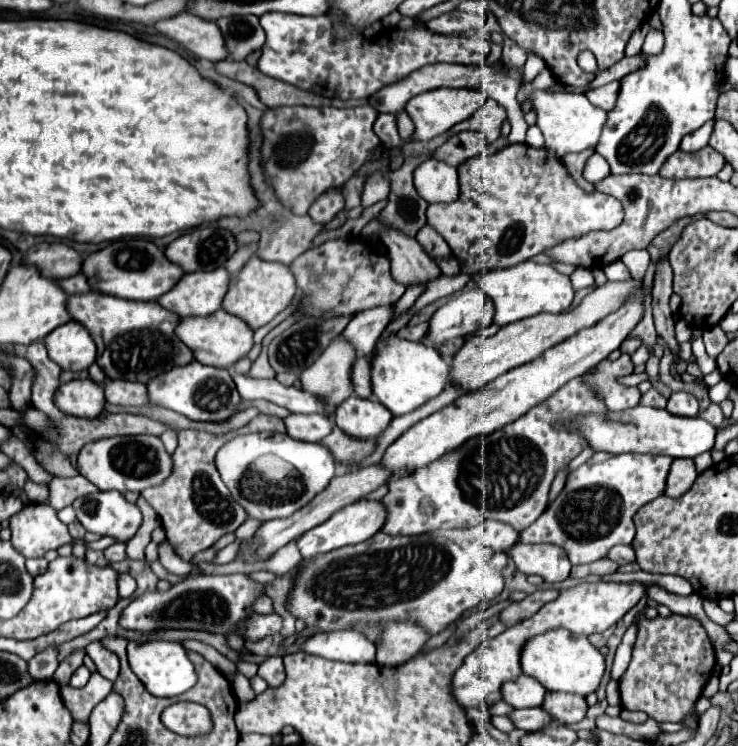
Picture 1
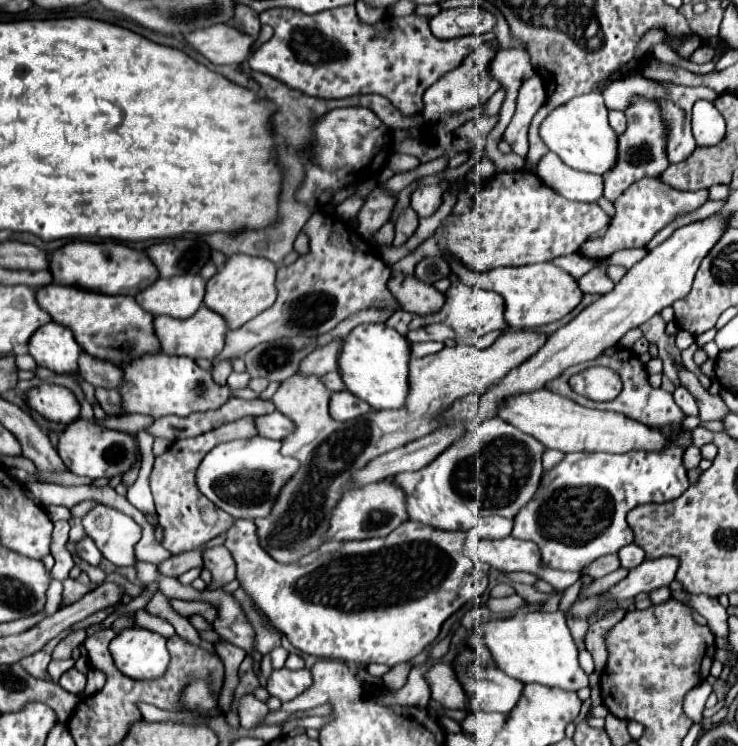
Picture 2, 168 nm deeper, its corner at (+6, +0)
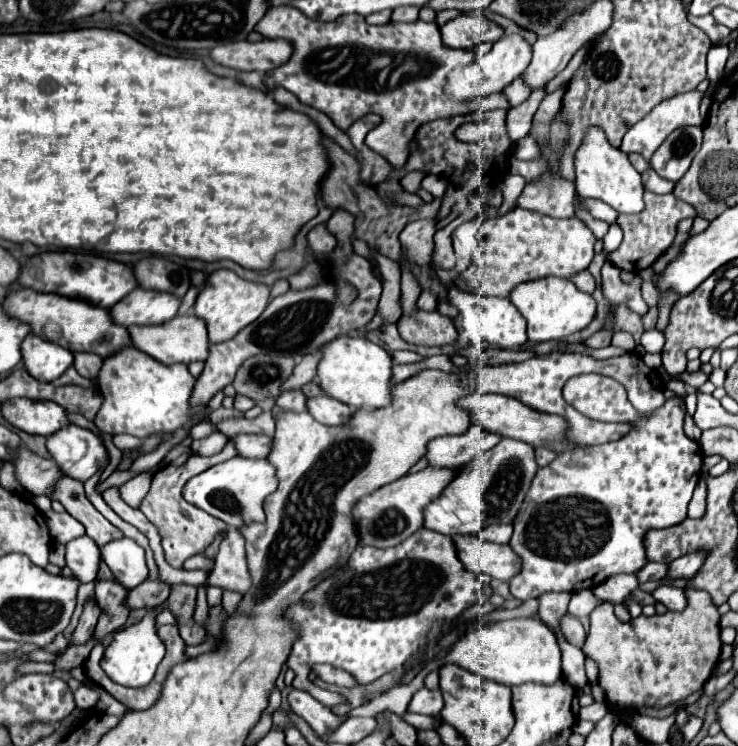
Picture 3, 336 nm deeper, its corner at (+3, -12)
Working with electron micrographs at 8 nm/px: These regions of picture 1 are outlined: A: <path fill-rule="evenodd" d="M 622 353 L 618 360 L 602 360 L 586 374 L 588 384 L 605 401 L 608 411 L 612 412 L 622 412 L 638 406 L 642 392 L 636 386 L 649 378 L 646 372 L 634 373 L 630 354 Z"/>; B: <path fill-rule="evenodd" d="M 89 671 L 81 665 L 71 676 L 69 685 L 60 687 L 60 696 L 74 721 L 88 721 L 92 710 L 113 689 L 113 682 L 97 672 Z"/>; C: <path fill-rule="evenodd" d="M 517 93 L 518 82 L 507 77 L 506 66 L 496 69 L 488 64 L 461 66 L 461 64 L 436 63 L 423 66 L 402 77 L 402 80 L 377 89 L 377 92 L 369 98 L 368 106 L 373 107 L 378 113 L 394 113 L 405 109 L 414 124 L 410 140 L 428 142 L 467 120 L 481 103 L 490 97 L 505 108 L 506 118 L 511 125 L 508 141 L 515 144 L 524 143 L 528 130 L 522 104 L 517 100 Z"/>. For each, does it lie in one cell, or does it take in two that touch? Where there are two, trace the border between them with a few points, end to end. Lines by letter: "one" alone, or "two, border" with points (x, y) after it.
A: two, border (632, 373), (620, 375), (615, 380), (627, 387), (635, 387)
B: two, border (92, 673), (81, 687), (69, 685)
C: two, border (488, 96), (481, 89), (477, 88), (437, 87), (411, 97), (404, 105), (404, 108)

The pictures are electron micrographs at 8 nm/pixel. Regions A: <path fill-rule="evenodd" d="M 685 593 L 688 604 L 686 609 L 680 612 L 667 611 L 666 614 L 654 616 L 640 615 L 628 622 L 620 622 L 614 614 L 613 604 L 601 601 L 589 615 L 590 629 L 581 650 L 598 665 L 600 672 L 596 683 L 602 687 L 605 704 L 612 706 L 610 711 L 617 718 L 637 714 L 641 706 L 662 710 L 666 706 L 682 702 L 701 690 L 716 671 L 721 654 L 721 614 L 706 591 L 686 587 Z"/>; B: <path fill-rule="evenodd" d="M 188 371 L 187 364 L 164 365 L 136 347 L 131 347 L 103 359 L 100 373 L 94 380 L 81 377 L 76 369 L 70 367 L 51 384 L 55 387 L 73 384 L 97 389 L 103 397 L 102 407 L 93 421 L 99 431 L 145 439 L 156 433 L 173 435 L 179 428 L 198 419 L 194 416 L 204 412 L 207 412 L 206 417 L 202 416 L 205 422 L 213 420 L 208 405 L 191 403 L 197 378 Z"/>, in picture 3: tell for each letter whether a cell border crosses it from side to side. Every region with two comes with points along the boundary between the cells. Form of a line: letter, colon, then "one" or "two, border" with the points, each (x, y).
A: one
B: one

